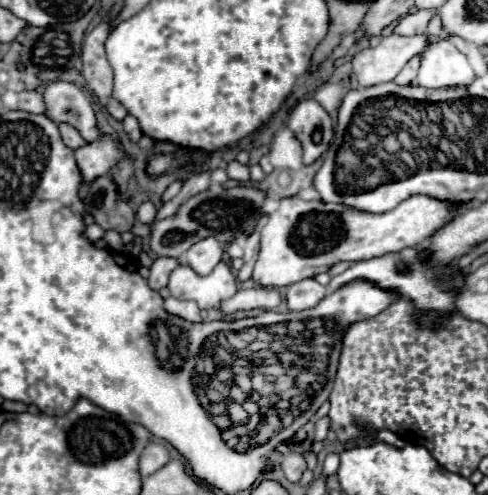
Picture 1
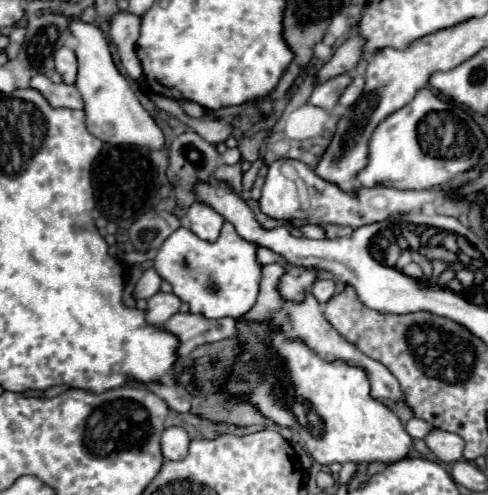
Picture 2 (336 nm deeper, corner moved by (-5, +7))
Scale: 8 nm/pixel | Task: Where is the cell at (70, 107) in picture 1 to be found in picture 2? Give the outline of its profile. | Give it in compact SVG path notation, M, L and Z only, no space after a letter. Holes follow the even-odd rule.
M62 46L56 50L54 60L56 60L56 72L62 74L64 82L74 84L76 82L76 54L70 48Z

